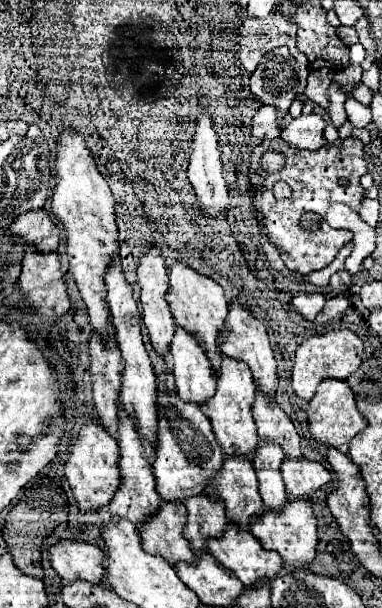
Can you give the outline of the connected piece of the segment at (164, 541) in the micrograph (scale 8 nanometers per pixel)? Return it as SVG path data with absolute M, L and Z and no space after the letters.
M164 503L164 505L160 505L160 511L154 517L150 517L146 523L140 525L142 549L146 553L160 555L162 559L166 559L166 563L170 567L174 567L180 561L192 565L196 555L190 551L190 543L184 539L184 533L182 533L184 525L186 525L186 507L184 507L184 503L180 503L180 507L178 507L178 503Z

